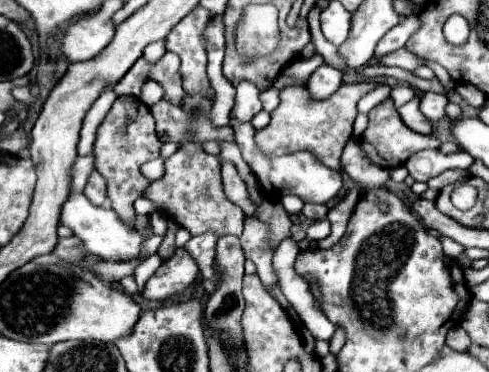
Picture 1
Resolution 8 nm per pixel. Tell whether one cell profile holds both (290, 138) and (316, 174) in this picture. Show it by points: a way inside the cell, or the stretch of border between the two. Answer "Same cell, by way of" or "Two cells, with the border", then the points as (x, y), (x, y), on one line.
Two cells, with the border (256, 130), (255, 141), (260, 150), (269, 157), (309, 152), (323, 165), (329, 167), (329, 169), (340, 170)

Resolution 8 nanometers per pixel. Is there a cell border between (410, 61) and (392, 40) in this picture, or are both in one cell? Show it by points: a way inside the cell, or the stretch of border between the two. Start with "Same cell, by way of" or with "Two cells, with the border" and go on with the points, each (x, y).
Two cells, with the border (376, 59), (380, 58), (380, 56), (386, 55), (387, 53), (392, 53), (393, 51), (398, 51), (399, 49), (404, 48)

